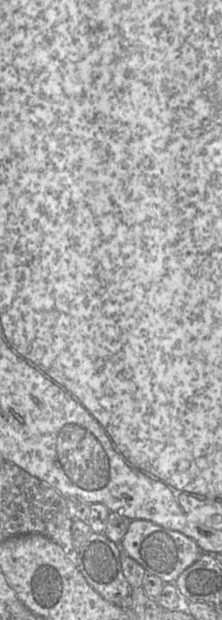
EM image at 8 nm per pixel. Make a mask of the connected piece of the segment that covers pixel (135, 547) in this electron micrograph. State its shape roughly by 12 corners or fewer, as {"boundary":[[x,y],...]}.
{"boundary":[[132,520],[120,546],[174,583],[201,555],[189,536]]}

